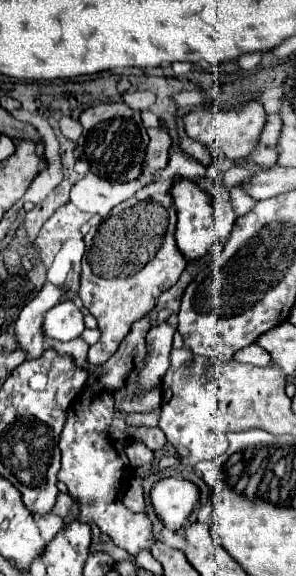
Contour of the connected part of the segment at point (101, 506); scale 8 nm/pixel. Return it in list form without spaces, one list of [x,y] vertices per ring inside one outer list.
[[[150,317],[138,319],[130,333],[120,343],[116,355],[102,365],[90,365],[86,353],[88,345],[78,337],[68,343],[46,339],[48,347],[58,351],[60,355],[68,355],[80,369],[88,371],[86,389],[74,399],[66,411],[66,425],[60,435],[60,451],[62,451],[62,469],[60,481],[66,483],[72,499],[80,503],[80,521],[92,521],[112,537],[112,541],[130,551],[132,556],[144,549],[150,549],[156,543],[152,533],[152,523],[148,515],[130,511],[120,495],[124,483],[130,479],[130,465],[126,457],[126,447],[132,441],[142,441],[148,449],[160,451],[166,445],[166,435],[160,427],[134,427],[128,425],[126,419],[132,413],[150,413],[160,409],[162,405],[162,389],[152,387],[148,391],[140,391],[137,376],[144,369],[146,361],[146,333],[150,331]]]

